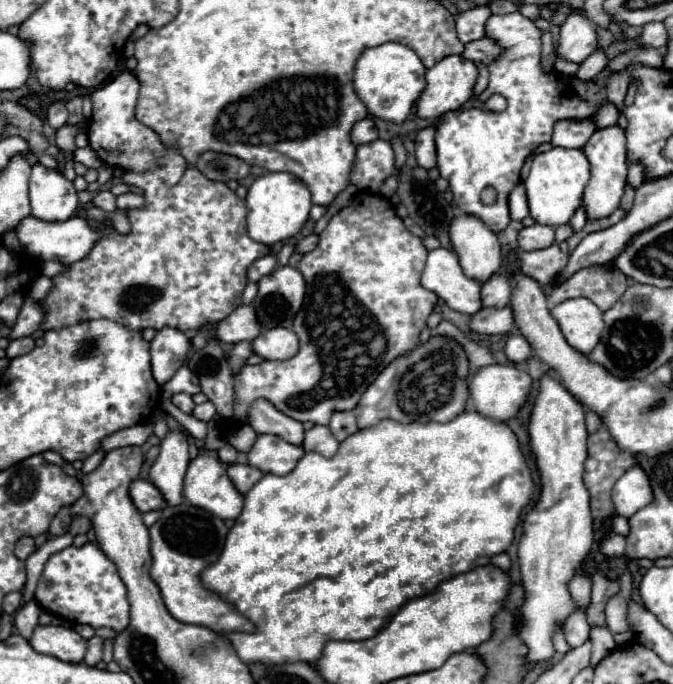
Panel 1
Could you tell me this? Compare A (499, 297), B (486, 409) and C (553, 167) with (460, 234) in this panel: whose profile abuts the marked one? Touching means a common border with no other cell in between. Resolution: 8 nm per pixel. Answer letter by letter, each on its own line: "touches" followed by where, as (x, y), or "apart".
A: touches (490, 278)
B: apart
C: apart

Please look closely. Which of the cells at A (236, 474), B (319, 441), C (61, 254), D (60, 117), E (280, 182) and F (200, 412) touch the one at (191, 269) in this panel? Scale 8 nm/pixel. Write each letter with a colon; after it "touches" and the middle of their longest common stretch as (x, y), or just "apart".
A: apart
B: apart
C: touches (91, 248)
D: apart
E: touches (247, 229)
F: apart

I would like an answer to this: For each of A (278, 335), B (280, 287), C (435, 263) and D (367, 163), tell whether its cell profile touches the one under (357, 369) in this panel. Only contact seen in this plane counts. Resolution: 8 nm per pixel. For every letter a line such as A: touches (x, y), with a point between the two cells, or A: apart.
A: touches (293, 355)
B: touches (304, 294)
C: touches (422, 285)
D: touches (368, 191)

